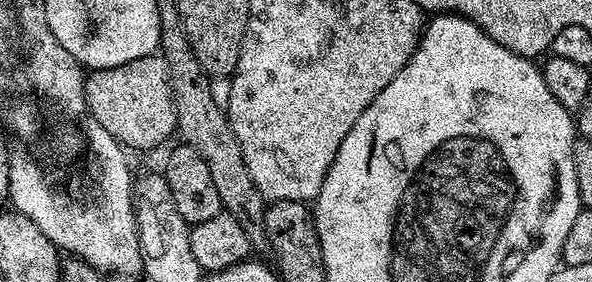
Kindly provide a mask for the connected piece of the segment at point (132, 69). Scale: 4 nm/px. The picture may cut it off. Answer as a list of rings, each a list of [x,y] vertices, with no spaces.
[[[160,54],[136,58],[132,62],[124,62],[119,68],[99,68],[91,71],[84,80],[86,95],[85,111],[90,112],[93,123],[99,128],[108,130],[112,138],[127,149],[158,148],[171,135],[175,135],[178,119],[174,113],[174,99],[170,89],[168,62]]]

